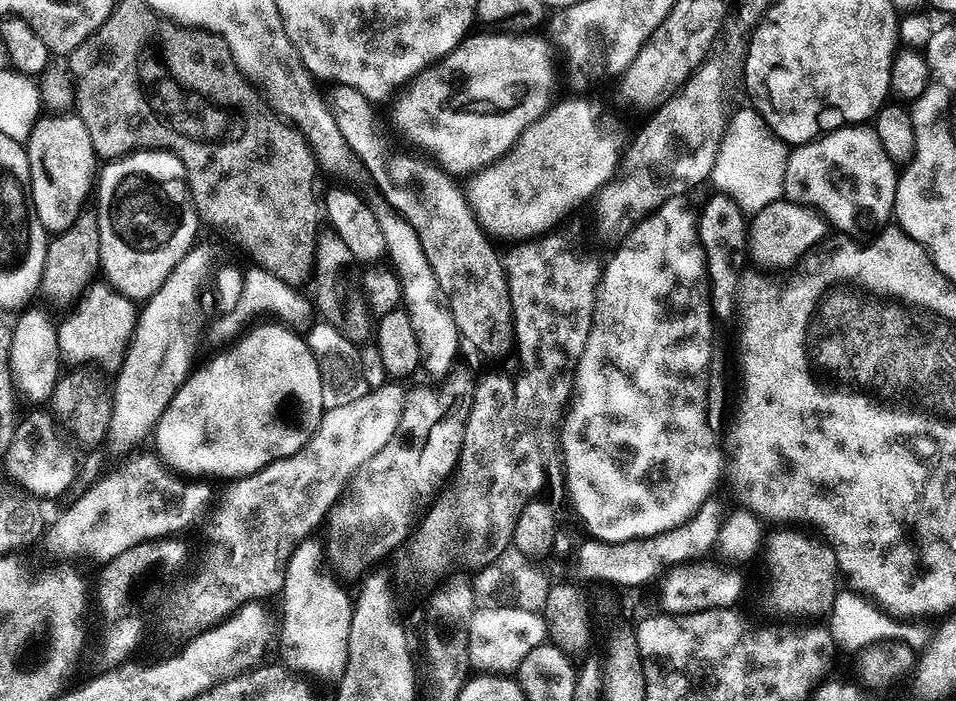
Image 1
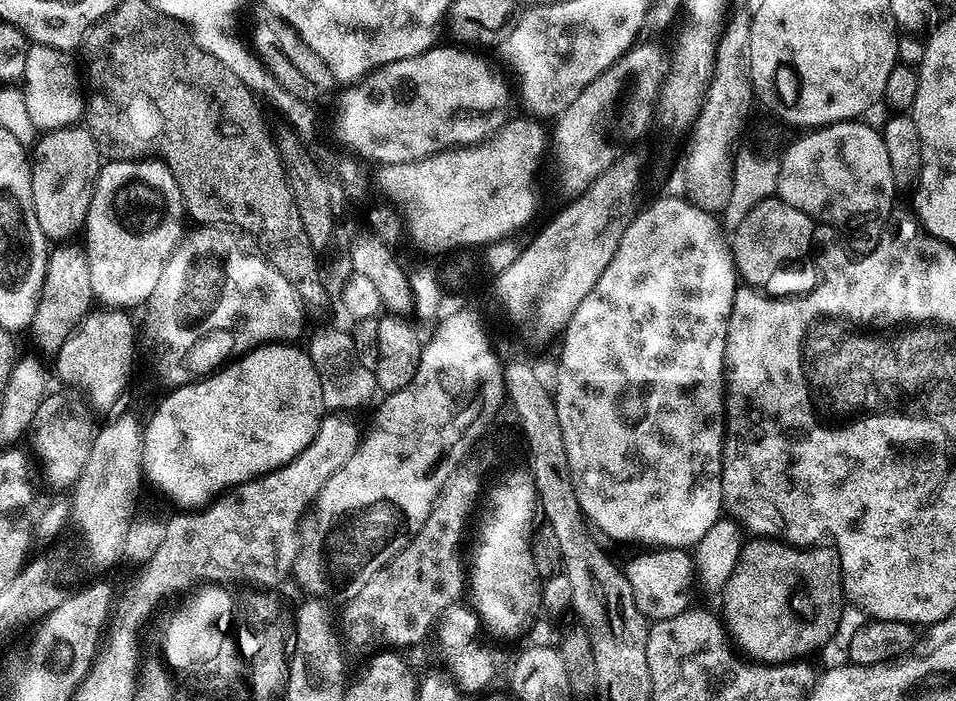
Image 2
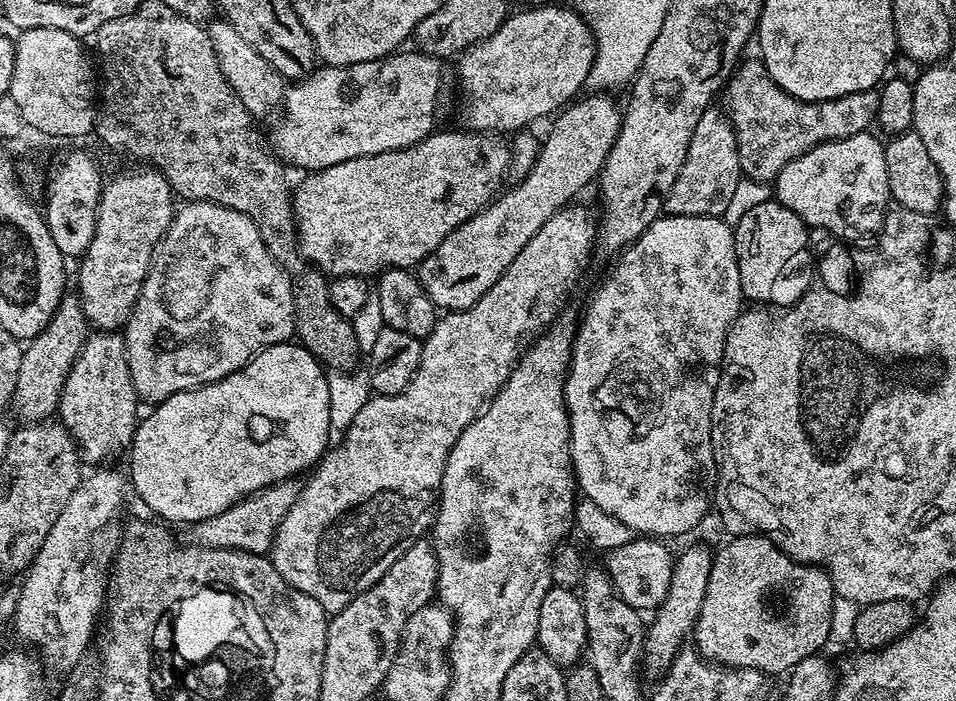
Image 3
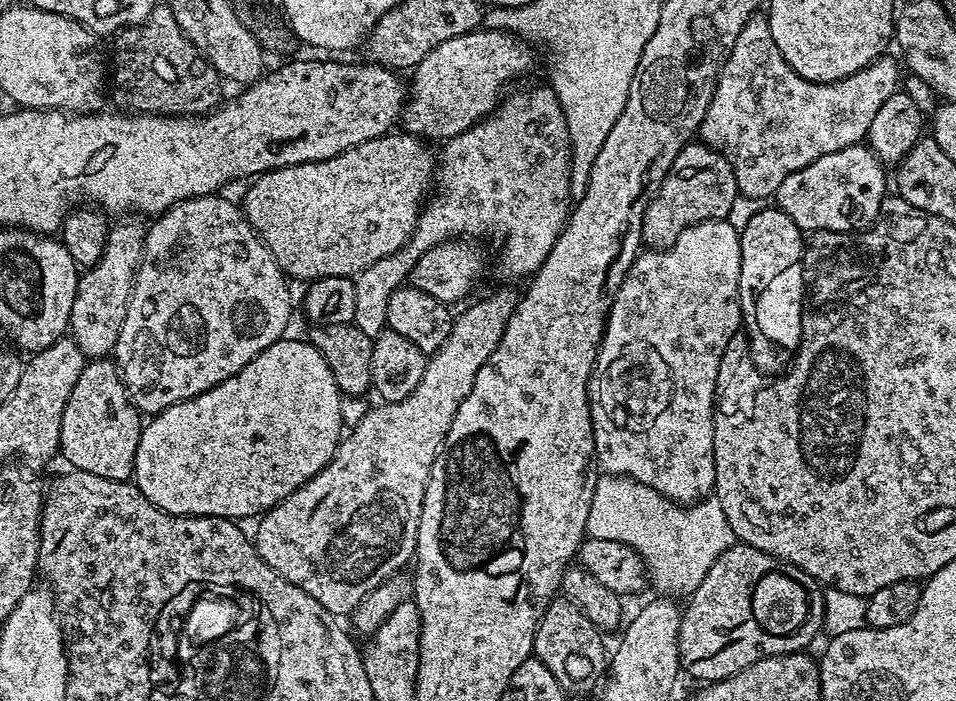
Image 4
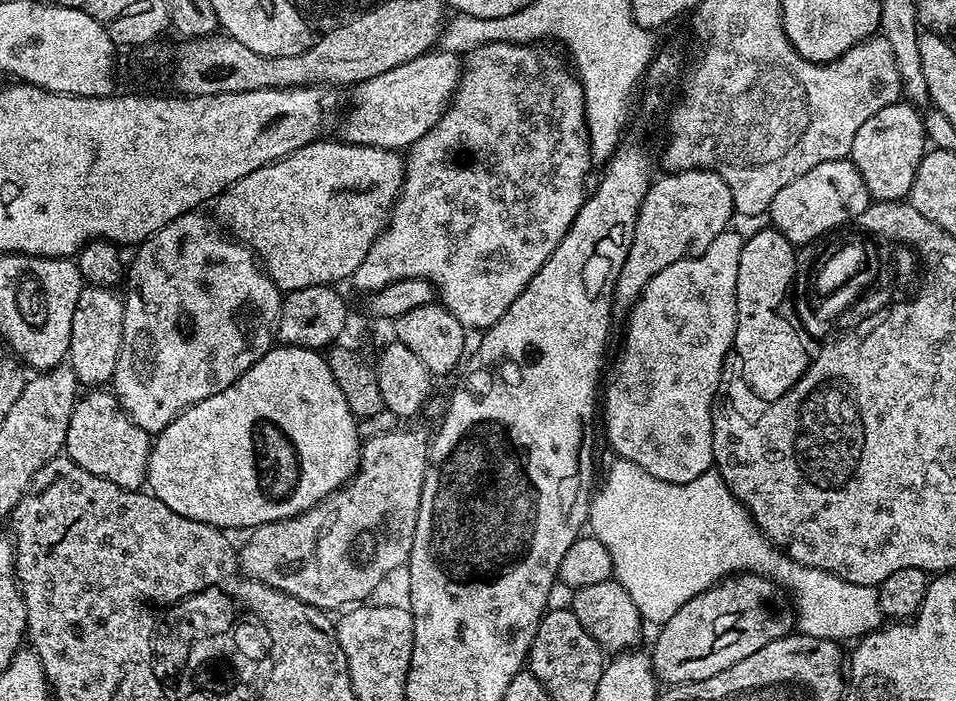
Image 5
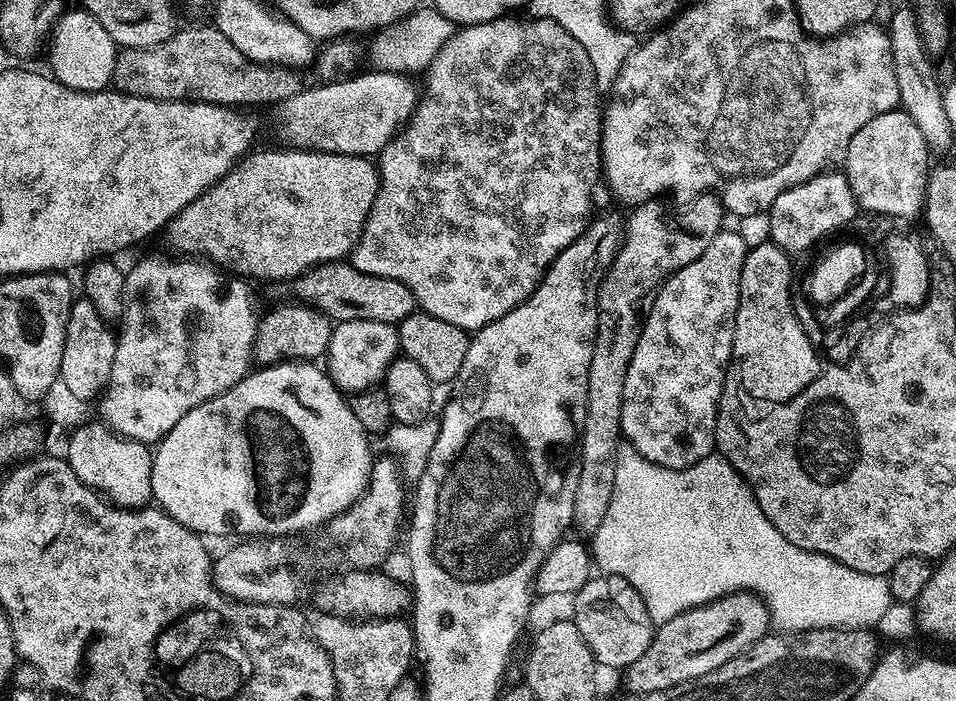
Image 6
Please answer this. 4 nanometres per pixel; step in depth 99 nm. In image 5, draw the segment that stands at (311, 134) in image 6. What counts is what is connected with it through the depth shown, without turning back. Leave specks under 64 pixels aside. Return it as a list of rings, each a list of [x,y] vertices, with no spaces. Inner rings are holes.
[[[433,50],[423,52],[410,62],[402,62],[402,66],[394,66],[394,70],[386,70],[386,74],[378,74],[378,78],[370,78],[366,82],[355,85],[351,89],[352,105],[340,124],[339,139],[346,144],[358,146],[374,146],[389,150],[407,150],[422,138],[442,118],[442,114],[452,102],[452,96],[460,84],[462,60],[455,52]]]

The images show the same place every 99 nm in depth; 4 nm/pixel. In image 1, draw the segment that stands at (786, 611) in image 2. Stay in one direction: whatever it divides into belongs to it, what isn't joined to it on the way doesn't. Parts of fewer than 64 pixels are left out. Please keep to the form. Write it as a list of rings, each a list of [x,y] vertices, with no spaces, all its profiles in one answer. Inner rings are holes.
[[[792,526],[767,533],[762,545],[762,561],[768,575],[768,604],[776,612],[788,608],[792,616],[823,617],[830,612],[838,593],[836,552],[823,539],[807,534],[812,535]]]

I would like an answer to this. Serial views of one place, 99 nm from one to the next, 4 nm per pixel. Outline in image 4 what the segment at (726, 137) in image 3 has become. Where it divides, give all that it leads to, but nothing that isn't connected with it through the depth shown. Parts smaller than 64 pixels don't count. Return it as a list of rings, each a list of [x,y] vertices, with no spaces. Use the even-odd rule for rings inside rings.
[[[689,142],[674,158],[673,172],[667,176],[660,187],[660,195],[651,202],[642,222],[642,241],[649,249],[663,250],[670,248],[680,234],[690,226],[701,224],[707,220],[726,220],[730,214],[730,206],[734,206],[738,191],[732,164],[721,152],[716,152],[703,142]]]

